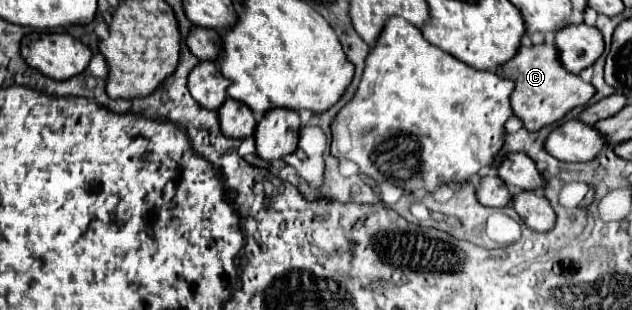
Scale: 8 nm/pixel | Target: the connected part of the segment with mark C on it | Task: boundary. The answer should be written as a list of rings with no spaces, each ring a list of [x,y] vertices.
[[[535,44],[531,48],[521,46],[517,54],[513,56],[513,60],[497,66],[495,72],[497,76],[503,76],[503,78],[511,76],[511,80],[515,82],[515,90],[511,94],[511,108],[513,108],[513,114],[531,132],[557,122],[575,106],[585,106],[595,94],[595,88],[591,84],[583,82],[575,74],[569,74],[561,66],[553,44]]]

